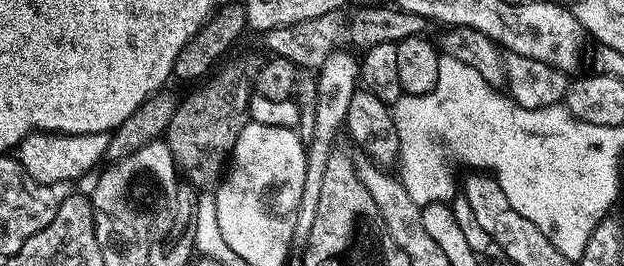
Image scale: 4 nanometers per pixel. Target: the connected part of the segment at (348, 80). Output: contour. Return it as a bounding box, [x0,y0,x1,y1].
[297,49,360,224]

